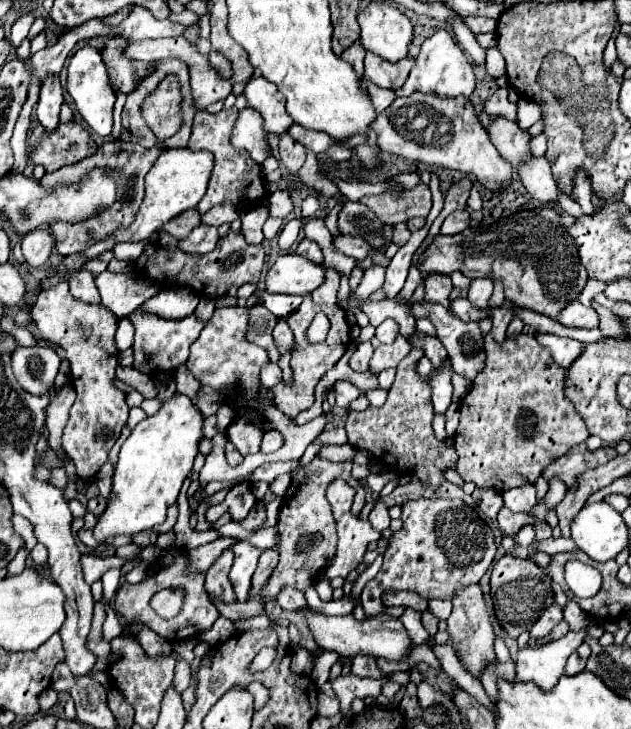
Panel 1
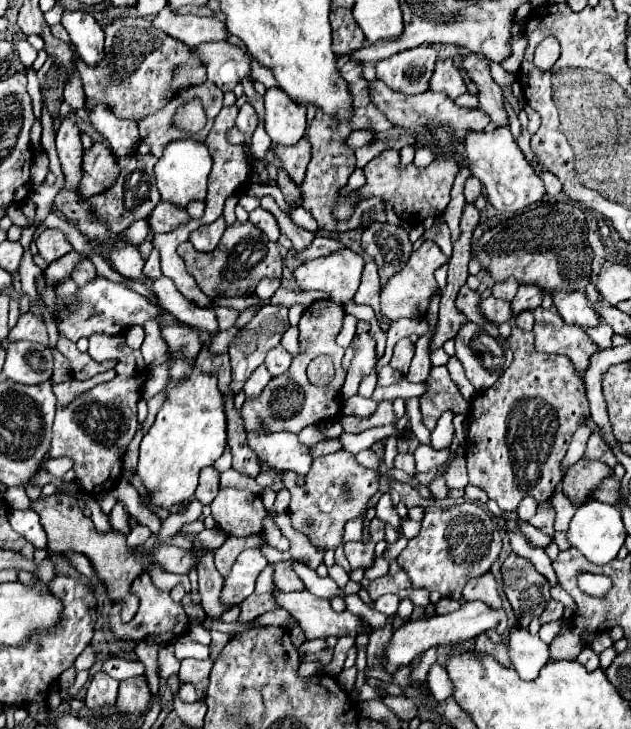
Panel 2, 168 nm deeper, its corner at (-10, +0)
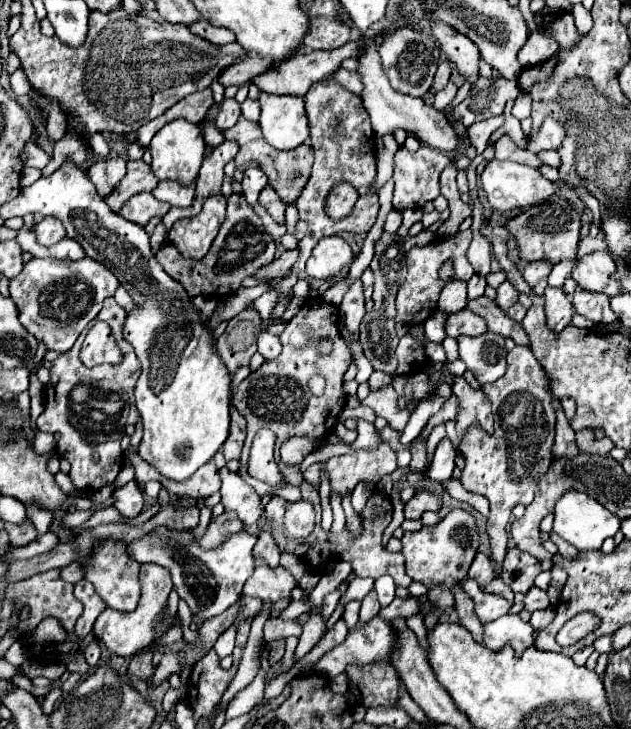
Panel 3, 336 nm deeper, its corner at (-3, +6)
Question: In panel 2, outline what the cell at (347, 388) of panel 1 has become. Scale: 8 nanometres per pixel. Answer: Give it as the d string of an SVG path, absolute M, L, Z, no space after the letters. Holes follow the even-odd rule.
M354 395L350 397L344 405L342 405L342 411L344 415L358 415L358 417L368 417L376 411L376 401L374 399L368 399L368 397L362 397L362 395Z

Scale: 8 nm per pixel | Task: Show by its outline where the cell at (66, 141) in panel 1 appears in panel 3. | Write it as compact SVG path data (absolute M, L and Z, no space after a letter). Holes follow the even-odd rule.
M117 157L117 159L97 161L93 167L89 167L87 175L93 181L93 185L97 187L97 193L101 197L107 197L115 189L115 185L123 179L123 175L127 173L125 165L127 165L127 161Z

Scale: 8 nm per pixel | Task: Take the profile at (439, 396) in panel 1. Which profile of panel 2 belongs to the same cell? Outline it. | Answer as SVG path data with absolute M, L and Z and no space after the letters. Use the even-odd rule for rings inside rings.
M446 411L446 413L438 419L436 429L432 431L432 447L434 447L434 449L442 449L442 447L448 447L448 445L452 443L452 435L454 435L452 419L454 419L454 413L450 413L450 411Z

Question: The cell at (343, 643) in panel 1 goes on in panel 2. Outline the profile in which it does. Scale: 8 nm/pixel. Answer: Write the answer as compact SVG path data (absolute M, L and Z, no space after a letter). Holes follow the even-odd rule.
M276 589L274 595L278 605L298 619L306 639L326 639L330 635L356 637L360 631L364 631L362 617L350 611L336 613L328 599L320 599L306 589L294 593L280 593Z

